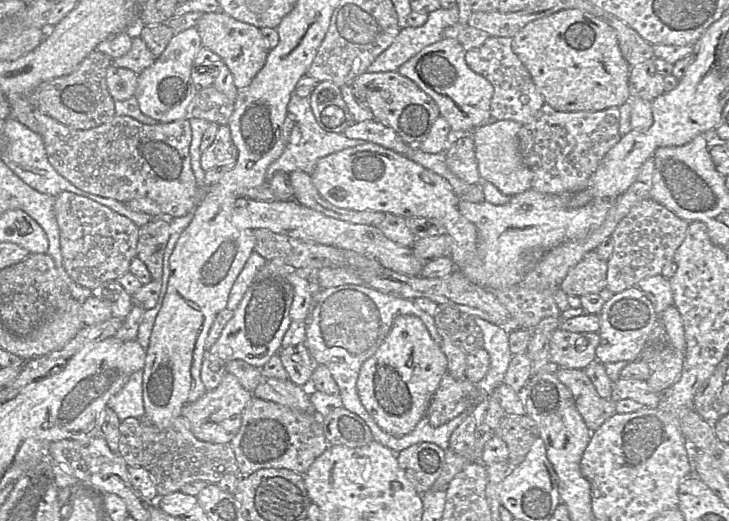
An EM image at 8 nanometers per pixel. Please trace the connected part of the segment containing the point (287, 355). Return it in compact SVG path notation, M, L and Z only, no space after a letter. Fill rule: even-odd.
M304 342L281 348L278 352L289 379L298 386L312 380L315 362Z

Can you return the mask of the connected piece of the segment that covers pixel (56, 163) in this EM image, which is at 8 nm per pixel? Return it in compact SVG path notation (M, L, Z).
M37 108L34 109L34 112L35 112L35 117L39 126L38 134L40 134L40 136L43 139L50 164L60 175L62 175L64 178L70 181L77 188L84 190L86 192L89 192L91 194L96 194L105 198L112 198L124 203L127 203L128 201L134 198L141 198L141 197L149 198L154 202L156 202L161 208L163 216L160 216L158 218L171 219L171 218L185 216L191 212L194 212L195 208L200 203L201 191L199 189L199 186L197 184L196 178L194 176L194 173L191 167L191 159L190 159L190 152L189 152L189 148L191 144L191 136L192 136L189 118L184 118L184 119L176 120L169 123L156 123L152 125L147 125L133 119L130 116L115 115L110 121L100 126L87 129L87 130L80 130L80 129L73 129L69 126L66 126L58 122L54 118L42 113Z

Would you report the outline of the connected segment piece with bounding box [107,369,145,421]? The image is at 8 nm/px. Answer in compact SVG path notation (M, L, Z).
M143 369L132 373L123 388L113 395L107 406L115 411L120 421L128 417L143 419Z

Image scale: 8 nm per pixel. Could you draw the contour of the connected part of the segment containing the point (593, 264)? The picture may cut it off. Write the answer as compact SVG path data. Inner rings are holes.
M590 251L569 270L559 288L567 296L599 294L606 288L606 273L607 262L595 251Z

